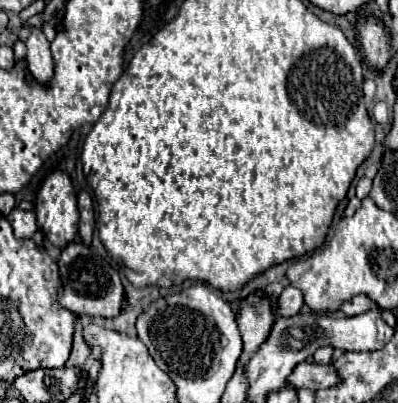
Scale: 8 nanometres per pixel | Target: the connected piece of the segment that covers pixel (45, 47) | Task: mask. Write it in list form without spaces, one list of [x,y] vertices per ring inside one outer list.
[[[33,30],[33,36],[29,36],[25,46],[27,46],[27,66],[33,78],[39,84],[47,86],[53,78],[53,56],[45,34],[41,30]]]

